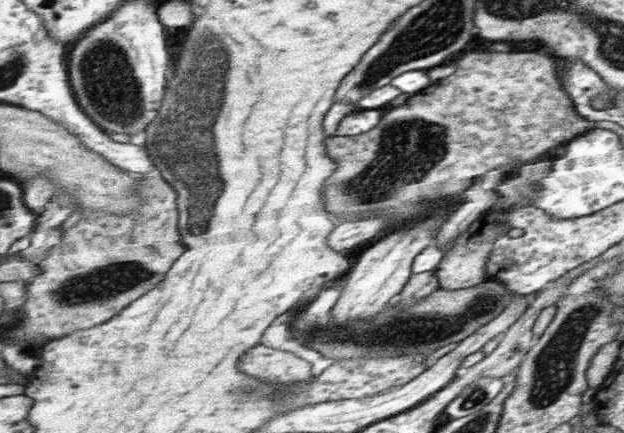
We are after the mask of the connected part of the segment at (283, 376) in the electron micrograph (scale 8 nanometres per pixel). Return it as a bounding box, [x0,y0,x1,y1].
[239,345,313,385]

